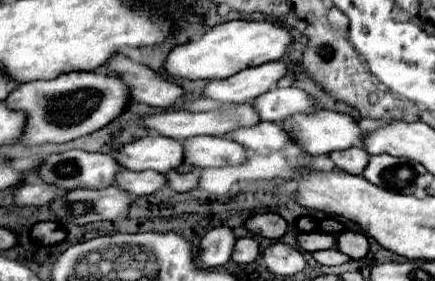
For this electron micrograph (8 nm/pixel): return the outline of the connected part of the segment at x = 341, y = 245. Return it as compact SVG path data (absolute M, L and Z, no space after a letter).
M343 231L337 237L337 249L351 259L363 259L369 253L369 241L359 231Z

